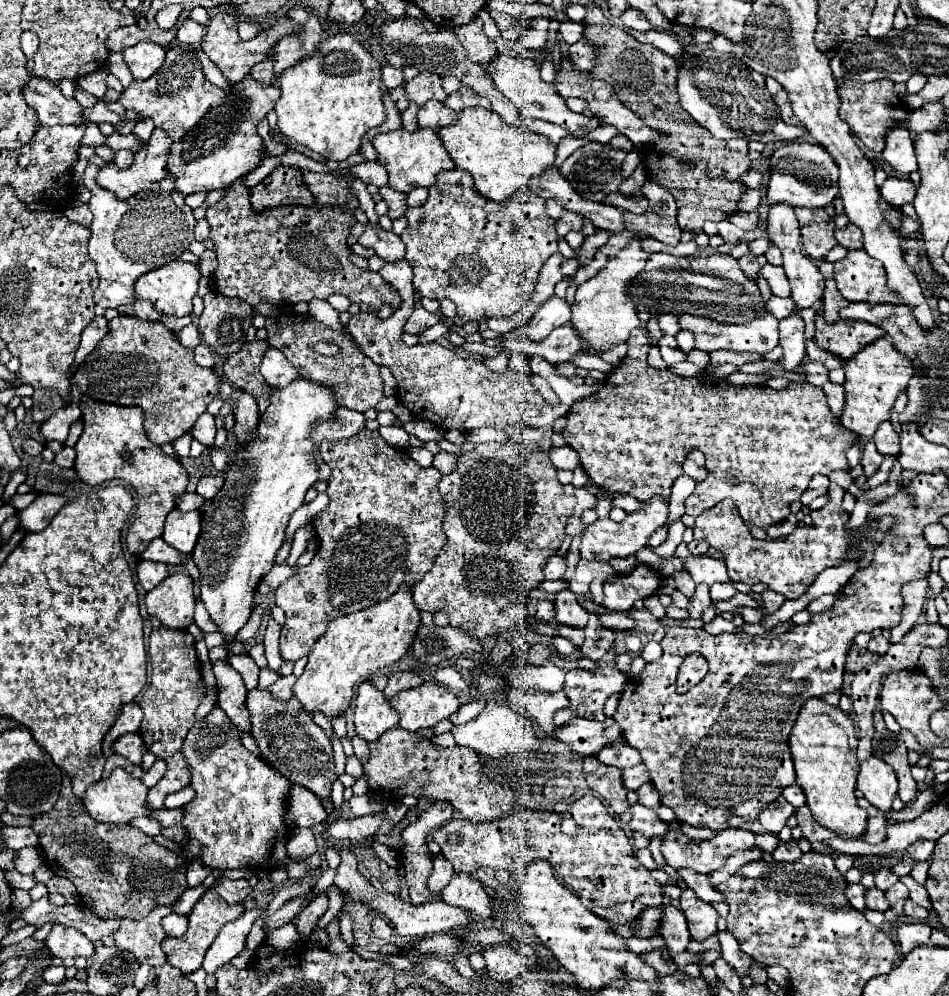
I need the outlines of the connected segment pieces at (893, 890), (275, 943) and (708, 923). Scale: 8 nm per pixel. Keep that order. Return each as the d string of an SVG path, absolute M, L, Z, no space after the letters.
M898 881L898 883L894 883L894 885L892 885L892 887L890 887L890 889L888 889L884 895L886 895L888 905L892 907L892 905L894 905L898 899L906 899L906 897L908 897L908 889L906 889L906 887L904 887L904 885Z
M288 923L288 925L280 927L278 931L270 931L270 935L266 937L266 941L268 941L272 947L276 947L276 949L286 951L286 949L294 947L294 945L300 941L300 935L298 935L296 927L294 927L292 923Z
M684 889L680 895L680 911L684 913L690 929L690 937L694 941L704 941L716 933L718 913L712 905L704 903L694 895L692 889Z

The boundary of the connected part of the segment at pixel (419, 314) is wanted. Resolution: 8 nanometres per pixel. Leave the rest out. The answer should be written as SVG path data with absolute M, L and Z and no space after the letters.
M416 293L416 297L414 297L414 311L412 311L412 317L408 319L408 323L404 325L404 331L412 333L412 335L418 335L418 333L426 331L428 327L436 325L438 321L442 321L442 317L432 313L432 311L426 311L424 305L422 305L422 297Z

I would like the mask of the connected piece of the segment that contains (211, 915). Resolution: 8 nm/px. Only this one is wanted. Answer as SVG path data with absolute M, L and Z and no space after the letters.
M210 887L210 889L202 895L202 899L196 903L194 911L190 913L186 935L176 937L176 939L174 939L174 937L166 937L166 939L164 939L162 951L166 953L168 963L170 963L172 967L180 969L184 975L200 969L200 965L202 965L202 961L204 961L204 955L206 955L208 947L212 945L212 941L216 939L220 927L226 925L226 923L230 923L230 921L234 921L234 919L238 919L242 913L244 913L244 905L242 905L242 903L230 905L230 903L226 903L226 901L214 891L214 887Z

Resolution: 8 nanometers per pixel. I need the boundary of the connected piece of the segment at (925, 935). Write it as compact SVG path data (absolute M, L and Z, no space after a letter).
M906 923L896 931L896 945L900 947L900 955L910 953L914 947L926 945L930 939L930 927L924 923Z

